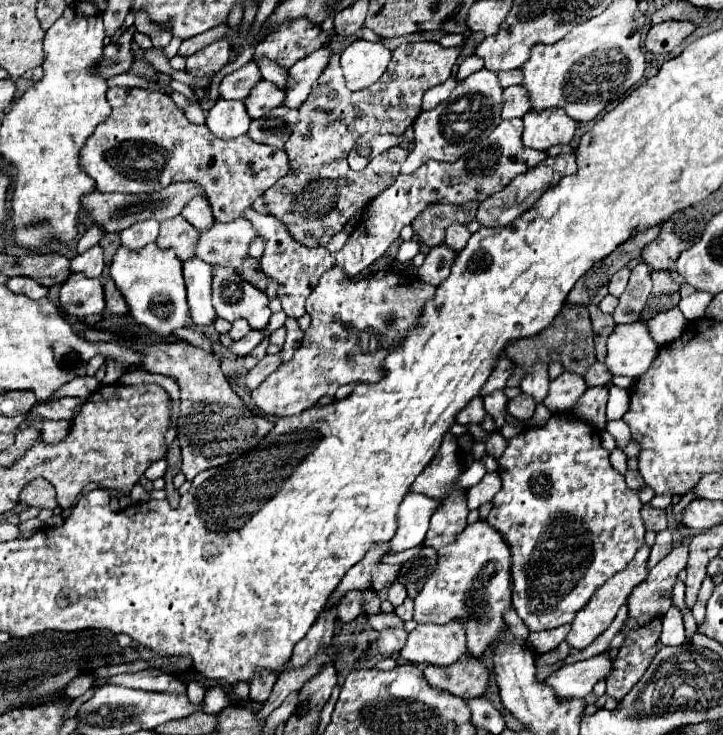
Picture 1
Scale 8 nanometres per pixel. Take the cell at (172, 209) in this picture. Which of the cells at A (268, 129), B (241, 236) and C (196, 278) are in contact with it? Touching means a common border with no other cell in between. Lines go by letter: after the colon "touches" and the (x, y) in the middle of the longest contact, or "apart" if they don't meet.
A: apart
B: apart
C: apart

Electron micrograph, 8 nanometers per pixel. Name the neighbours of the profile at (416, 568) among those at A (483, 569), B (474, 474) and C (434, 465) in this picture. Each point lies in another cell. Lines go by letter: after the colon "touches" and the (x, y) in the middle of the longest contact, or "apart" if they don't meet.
A: touches (430, 575)
B: apart
C: touches (430, 546)

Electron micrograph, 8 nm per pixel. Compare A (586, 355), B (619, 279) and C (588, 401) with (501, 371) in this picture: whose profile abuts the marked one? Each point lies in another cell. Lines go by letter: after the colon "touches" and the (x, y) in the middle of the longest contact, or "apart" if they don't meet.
A: touches (509, 358)
B: apart
C: apart

